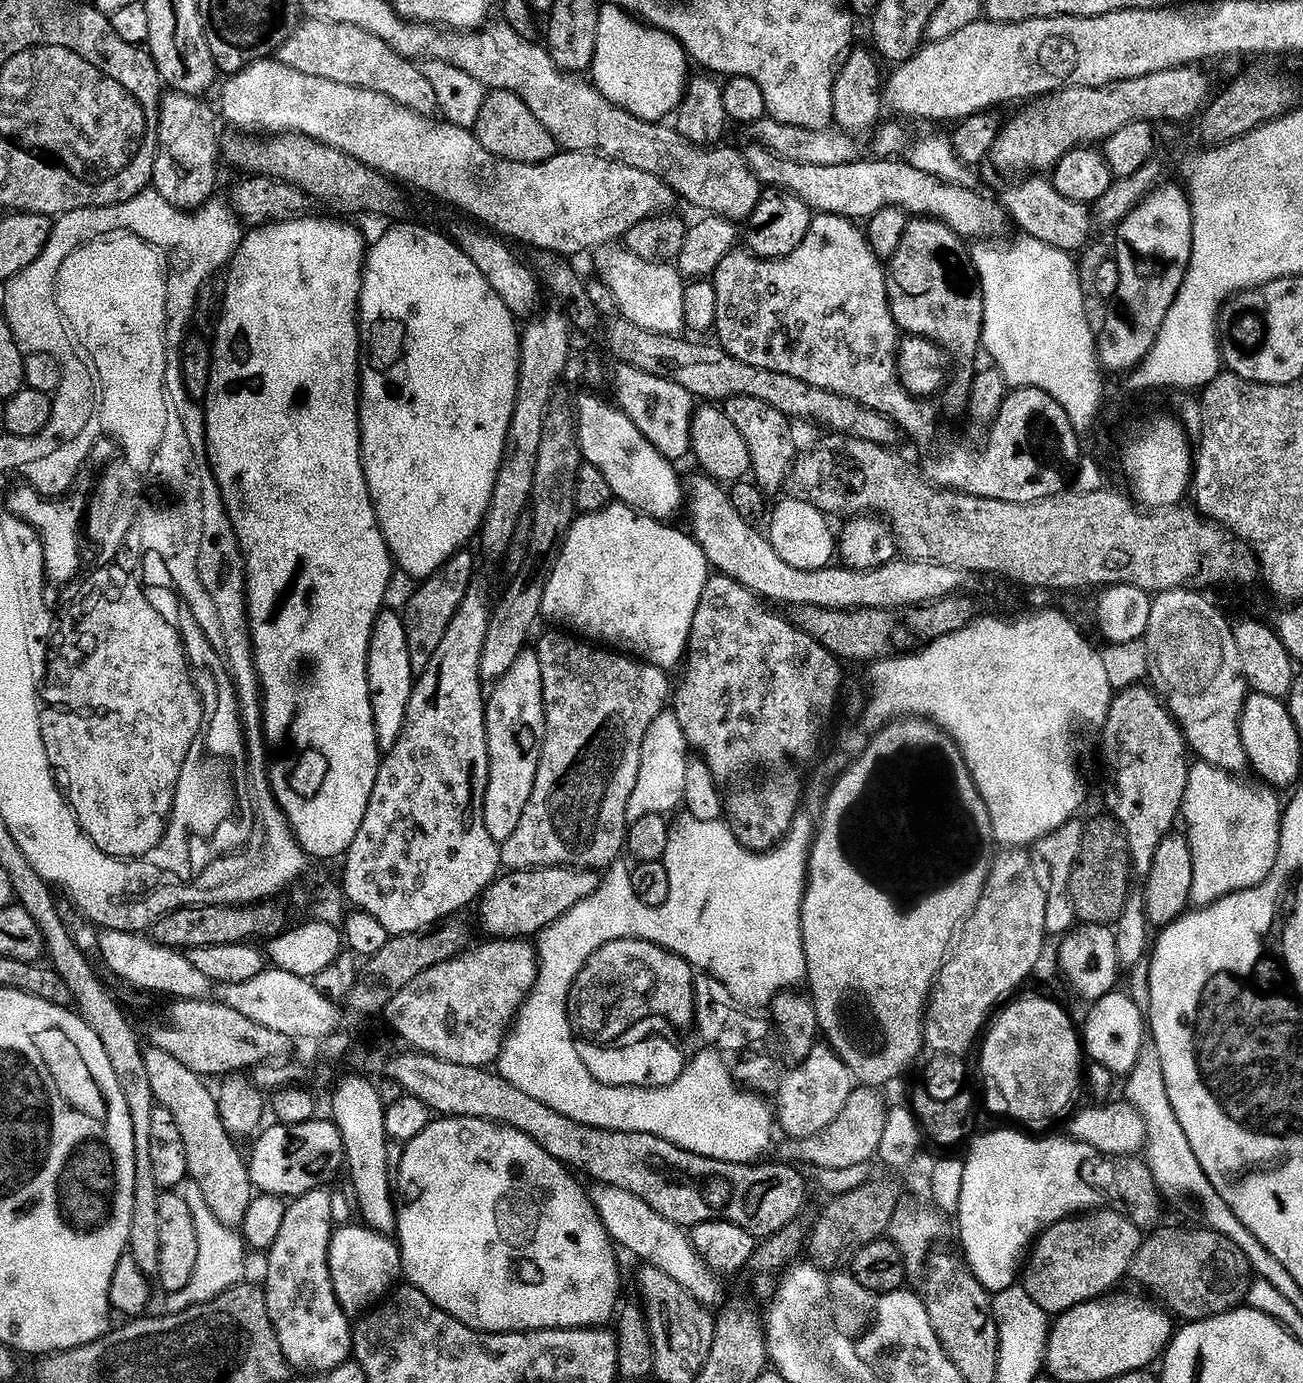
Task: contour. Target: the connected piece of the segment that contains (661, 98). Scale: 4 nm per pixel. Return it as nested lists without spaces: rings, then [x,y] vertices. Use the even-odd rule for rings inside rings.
[[[614,2],[605,4],[594,20],[596,42],[590,83],[612,105],[642,121],[661,123],[677,111],[687,90],[688,58],[683,44],[670,32],[641,22]]]

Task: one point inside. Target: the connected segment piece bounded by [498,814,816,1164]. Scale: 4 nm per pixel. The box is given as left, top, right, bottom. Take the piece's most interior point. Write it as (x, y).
(733, 913)

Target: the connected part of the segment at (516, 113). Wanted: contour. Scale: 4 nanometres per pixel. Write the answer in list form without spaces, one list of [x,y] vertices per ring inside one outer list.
[[[492,90],[485,95],[474,121],[474,135],[489,154],[497,156],[499,160],[509,160],[515,164],[541,164],[558,151],[554,138],[548,133],[546,126],[542,126],[542,122],[538,122],[534,114],[530,114],[530,106],[526,106],[522,98],[509,92]]]

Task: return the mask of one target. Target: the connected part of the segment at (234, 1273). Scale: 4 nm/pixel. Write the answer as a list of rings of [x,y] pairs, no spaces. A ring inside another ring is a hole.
[[[191,1182],[181,1184],[178,1194],[184,1199],[186,1207],[194,1218],[194,1234],[198,1234],[198,1262],[194,1266],[194,1274],[190,1282],[181,1290],[180,1300],[176,1300],[176,1304],[187,1304],[189,1308],[194,1308],[218,1298],[226,1289],[234,1287],[245,1279],[246,1246],[235,1231],[225,1227],[213,1215],[210,1206],[206,1204],[202,1190],[196,1184]]]

